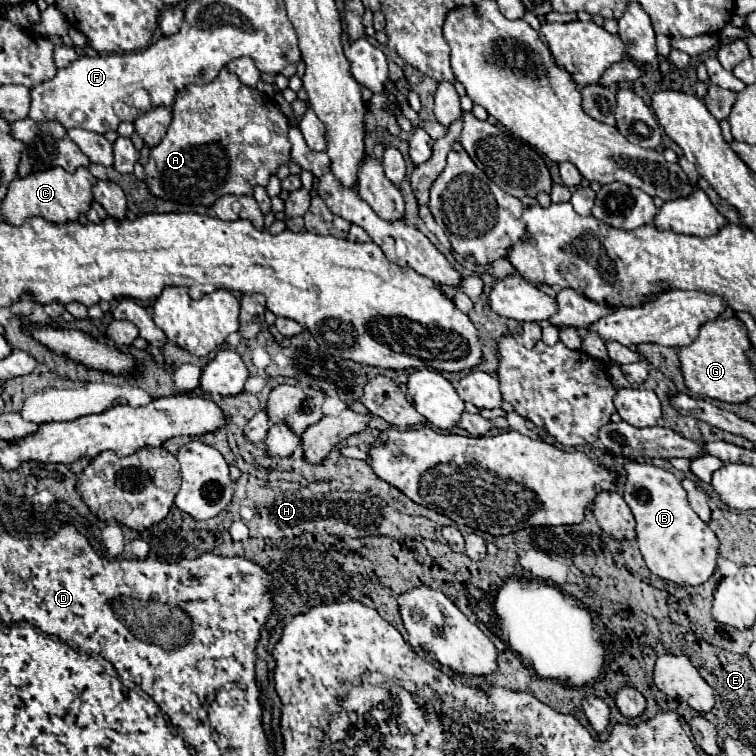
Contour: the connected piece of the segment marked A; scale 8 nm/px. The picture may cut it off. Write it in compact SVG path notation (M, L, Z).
M223 68L213 82L203 86L191 84L177 92L171 126L167 128L165 138L151 148L151 156L145 164L147 186L163 200L195 206L211 206L225 194L251 196L255 184L267 186L269 176L275 174L281 164L289 164L291 142L287 138L287 130L289 122L273 100L263 98L255 88L241 84L233 72Z

